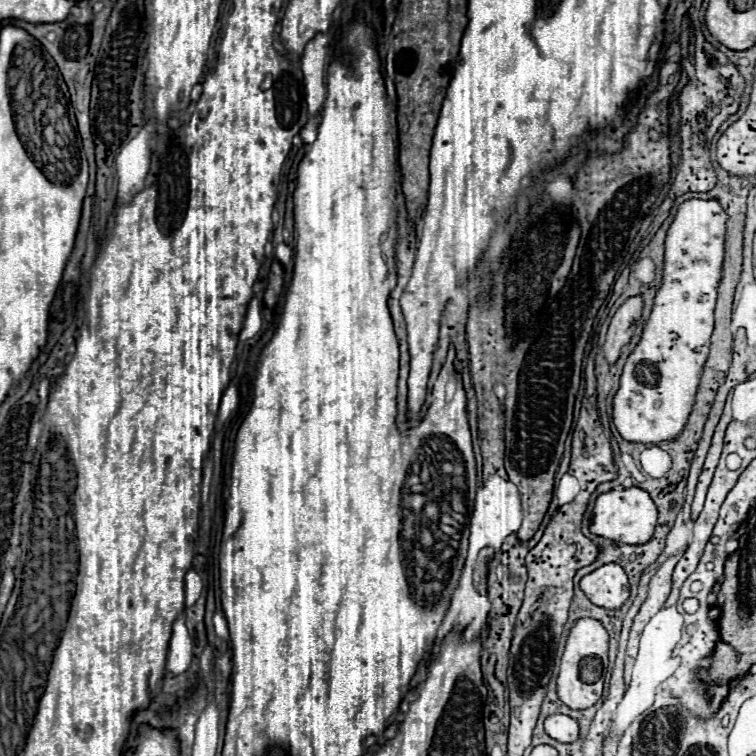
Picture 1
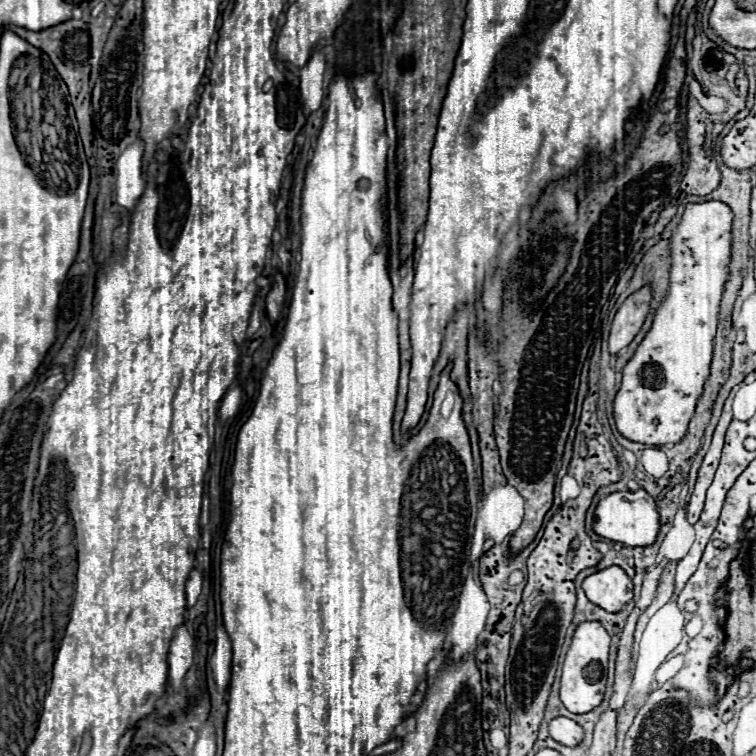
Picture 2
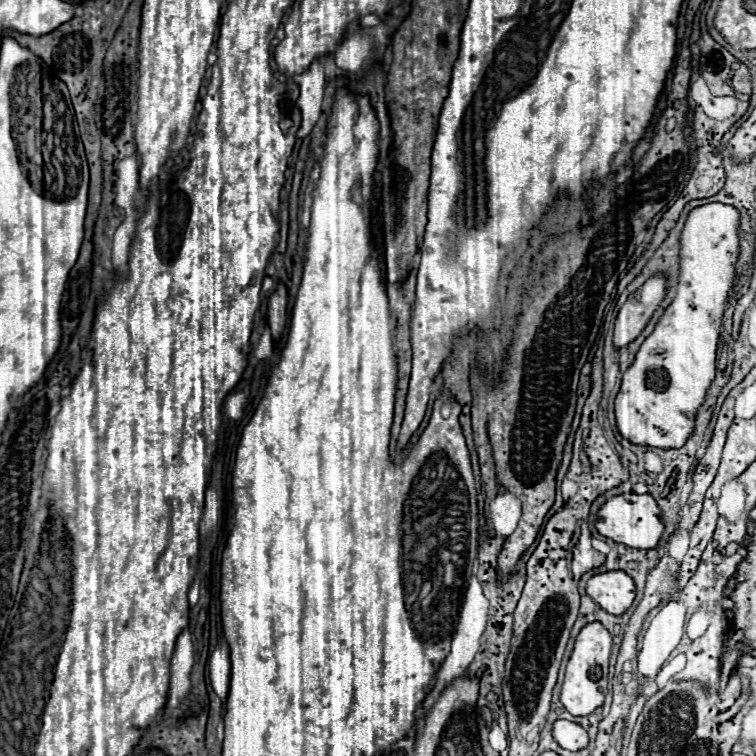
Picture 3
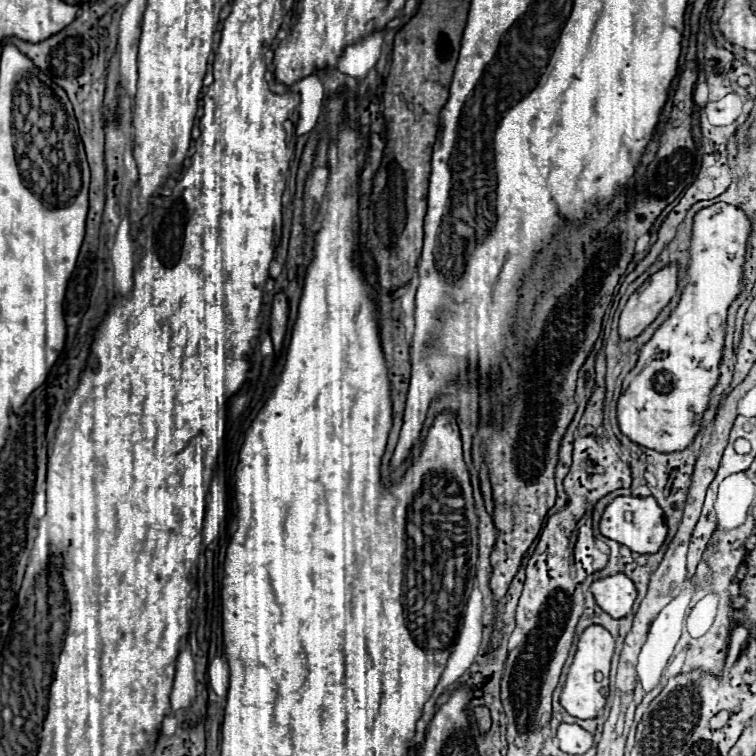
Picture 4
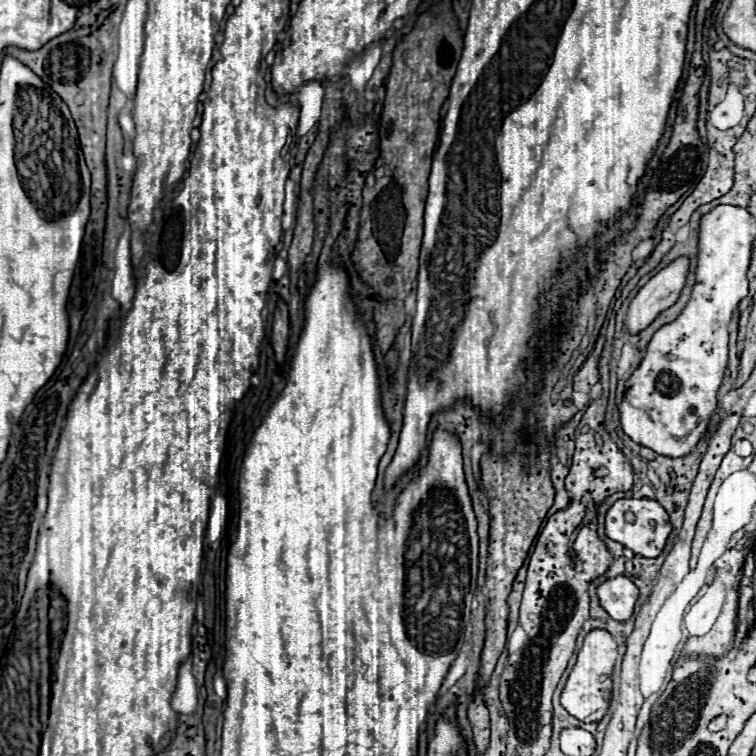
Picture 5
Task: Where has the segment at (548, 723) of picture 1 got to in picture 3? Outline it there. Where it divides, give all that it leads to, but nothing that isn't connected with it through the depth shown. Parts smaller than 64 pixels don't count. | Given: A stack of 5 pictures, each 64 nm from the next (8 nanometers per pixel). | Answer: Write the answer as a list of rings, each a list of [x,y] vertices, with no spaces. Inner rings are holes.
[[[556,720],[552,734],[554,734],[554,740],[570,752],[578,752],[578,750],[586,748],[590,742],[588,732],[582,726],[568,722],[568,720]]]

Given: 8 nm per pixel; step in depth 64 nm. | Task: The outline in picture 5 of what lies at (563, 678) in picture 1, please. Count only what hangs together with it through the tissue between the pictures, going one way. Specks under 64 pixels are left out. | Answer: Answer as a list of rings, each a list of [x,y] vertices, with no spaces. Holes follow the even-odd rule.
[[[592,630],[586,638],[584,644],[578,652],[578,660],[576,666],[572,668],[568,682],[562,690],[562,706],[578,720],[590,724],[590,722],[600,722],[610,706],[610,690],[612,690],[612,680],[600,680],[600,676],[604,674],[612,674],[614,664],[616,664],[616,656],[618,656],[618,646],[614,642],[614,638],[606,632],[606,630]]]

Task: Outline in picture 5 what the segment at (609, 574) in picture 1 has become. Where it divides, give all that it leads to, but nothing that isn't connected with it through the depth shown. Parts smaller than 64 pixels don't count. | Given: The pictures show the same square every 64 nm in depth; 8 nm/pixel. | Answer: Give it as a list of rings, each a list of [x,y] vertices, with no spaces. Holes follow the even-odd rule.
[[[624,576],[606,580],[602,586],[598,586],[598,598],[602,608],[618,622],[626,622],[632,618],[638,596],[638,588]]]

